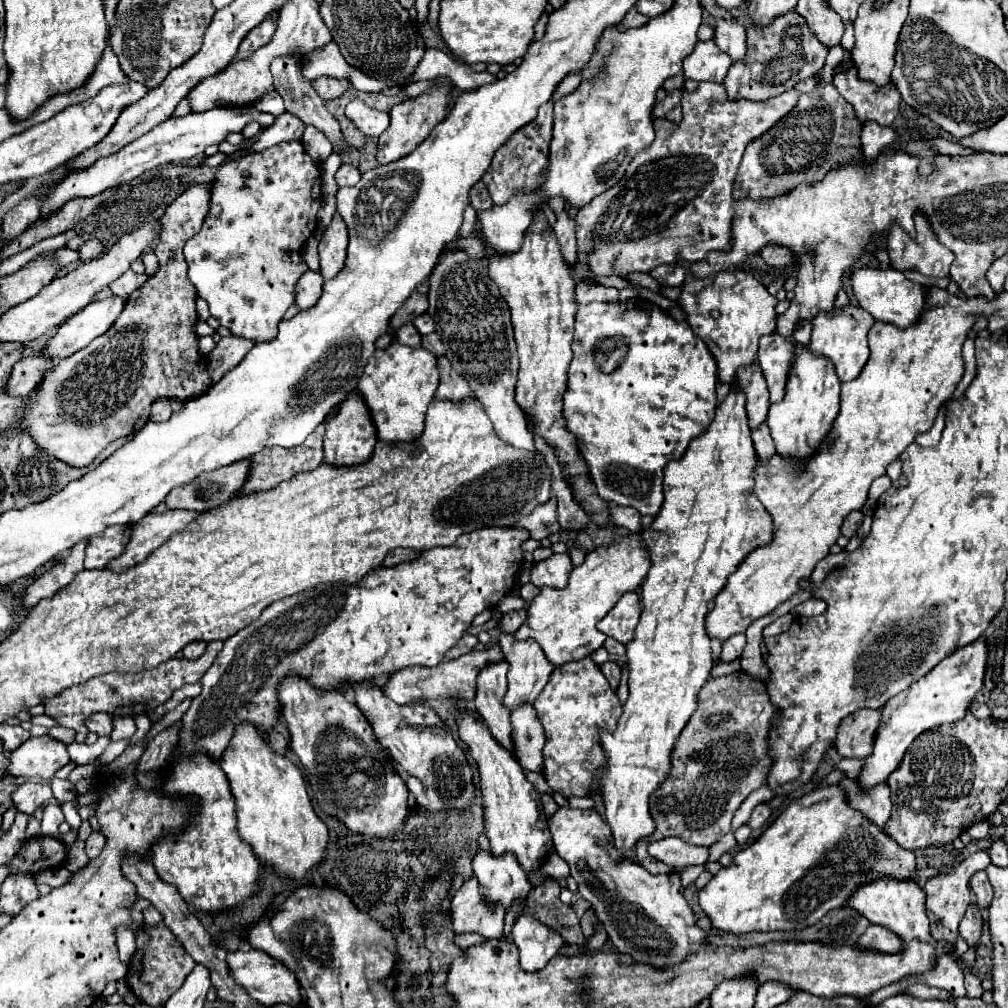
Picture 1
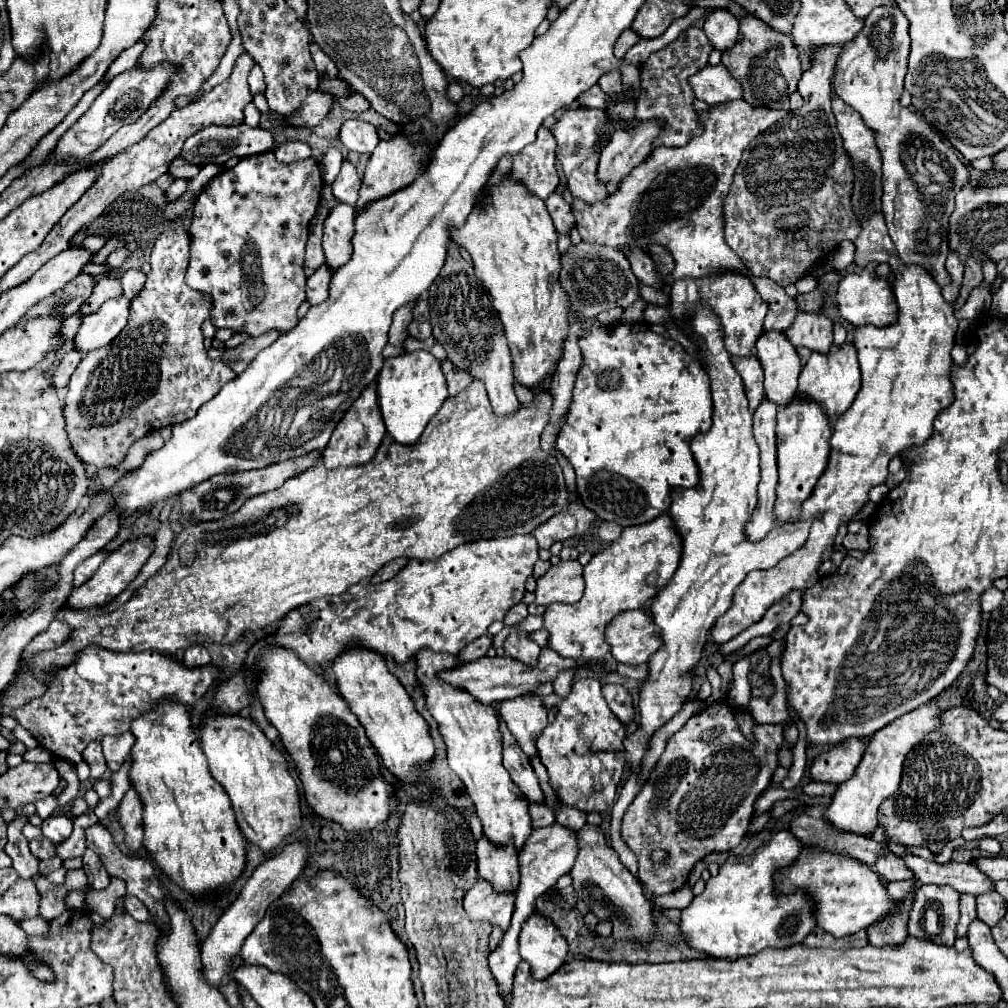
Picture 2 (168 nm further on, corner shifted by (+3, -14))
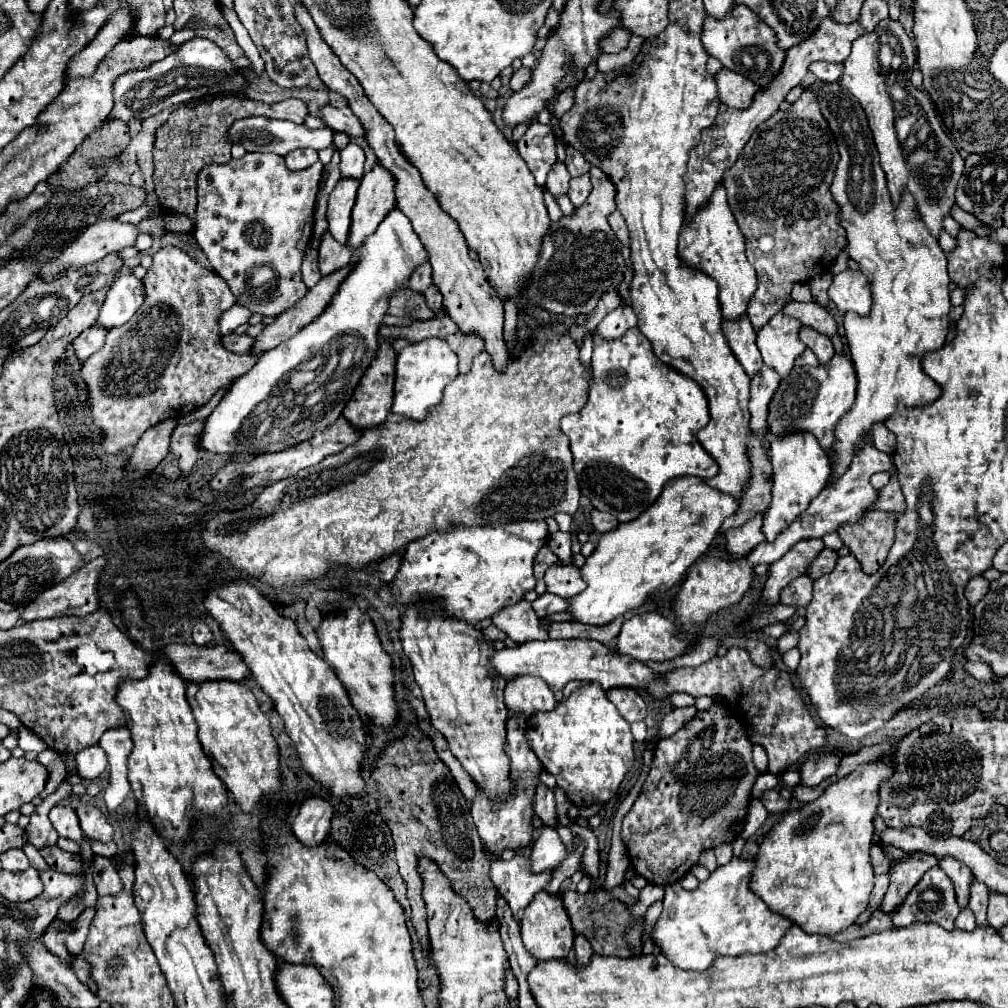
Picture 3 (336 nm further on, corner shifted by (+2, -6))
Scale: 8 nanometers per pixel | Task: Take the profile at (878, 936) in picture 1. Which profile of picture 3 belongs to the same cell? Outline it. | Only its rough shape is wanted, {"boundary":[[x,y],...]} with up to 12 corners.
{"boundary":[[914,853],[894,863],[890,887],[880,907],[892,917],[904,895],[936,863],[934,855]]}

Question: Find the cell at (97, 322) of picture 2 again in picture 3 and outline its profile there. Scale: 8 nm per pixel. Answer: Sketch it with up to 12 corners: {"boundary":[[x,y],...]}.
{"boundary":[[116,277],[96,327],[132,319],[144,299],[140,279]]}

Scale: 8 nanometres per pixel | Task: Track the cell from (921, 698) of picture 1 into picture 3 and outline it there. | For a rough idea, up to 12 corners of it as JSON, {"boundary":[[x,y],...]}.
{"boundary":[[892,755],[768,831],[752,891],[808,933],[856,923],[874,887]]}

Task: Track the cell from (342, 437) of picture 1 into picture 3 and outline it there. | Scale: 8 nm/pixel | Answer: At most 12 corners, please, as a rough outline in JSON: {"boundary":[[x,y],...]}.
{"boundary":[[380,343],[376,359],[342,417],[358,431],[380,427],[392,407],[396,353]]}

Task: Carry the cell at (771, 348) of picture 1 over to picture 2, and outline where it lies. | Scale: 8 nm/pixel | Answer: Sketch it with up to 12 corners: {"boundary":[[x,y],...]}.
{"boundary":[[765,331],[755,353],[765,395],[793,399],[801,371],[797,349],[781,331]]}

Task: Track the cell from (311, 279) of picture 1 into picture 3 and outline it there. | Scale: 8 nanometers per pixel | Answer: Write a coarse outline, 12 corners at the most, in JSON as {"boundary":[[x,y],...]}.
{"boundary":[[322,237],[318,269],[326,277],[352,263],[352,251]]}

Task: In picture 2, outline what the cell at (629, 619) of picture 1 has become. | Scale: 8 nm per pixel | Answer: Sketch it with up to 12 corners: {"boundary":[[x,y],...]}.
{"boundary":[[625,611],[607,627],[611,655],[647,663],[663,647],[643,611]]}

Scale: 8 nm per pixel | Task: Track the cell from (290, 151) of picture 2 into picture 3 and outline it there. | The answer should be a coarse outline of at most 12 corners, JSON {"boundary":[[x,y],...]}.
{"boundary":[[312,149],[290,151],[286,167],[300,171],[318,161],[318,153]]}

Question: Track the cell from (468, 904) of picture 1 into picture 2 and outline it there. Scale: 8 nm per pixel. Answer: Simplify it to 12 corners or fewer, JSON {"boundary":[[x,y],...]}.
{"boundary":[[479,879],[465,895],[471,919],[507,929],[515,893],[497,893]]}

